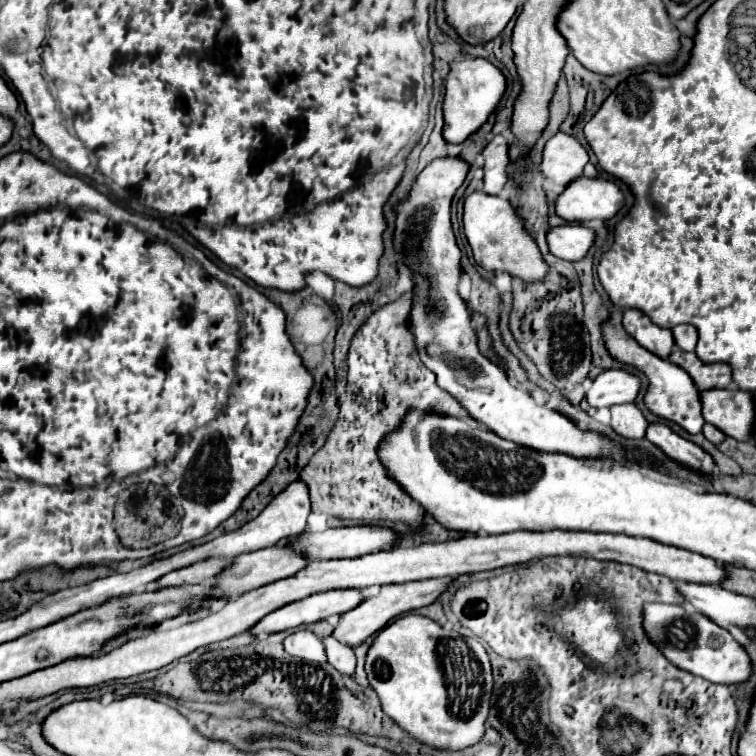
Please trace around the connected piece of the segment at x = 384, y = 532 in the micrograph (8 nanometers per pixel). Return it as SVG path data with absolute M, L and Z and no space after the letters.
M354 526L354 528L330 528L320 534L302 532L290 540L290 548L302 554L308 560L330 560L330 558L358 558L364 554L372 554L378 550L390 550L396 542L396 534L388 528L372 528L372 526Z

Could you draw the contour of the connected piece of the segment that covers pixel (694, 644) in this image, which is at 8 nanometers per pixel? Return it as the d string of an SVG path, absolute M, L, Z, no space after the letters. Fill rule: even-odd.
M646 604L644 628L660 652L678 668L702 676L716 684L742 684L752 676L752 664L746 650L730 636L728 630L716 626L710 618L690 612L674 604Z

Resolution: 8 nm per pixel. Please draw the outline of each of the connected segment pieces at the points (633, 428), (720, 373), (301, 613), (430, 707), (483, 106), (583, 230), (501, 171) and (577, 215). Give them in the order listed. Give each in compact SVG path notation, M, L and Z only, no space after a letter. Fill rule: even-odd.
M634 404L612 406L610 412L612 412L610 426L614 428L614 432L618 432L624 438L644 438L648 422L642 416L642 412L636 410Z
M674 348L668 360L672 364L684 368L700 392L712 390L712 388L726 388L732 380L730 366L726 366L726 364L704 364L698 360L698 356L694 352L684 352L680 348Z
M332 590L332 592L320 592L312 594L304 600L286 604L270 614L266 614L256 626L252 626L248 632L252 636L258 636L262 632L280 632L288 628L298 628L300 624L318 622L330 614L342 614L358 606L362 600L360 590Z
M398 616L374 638L366 656L366 674L370 686L378 692L384 714L388 714L402 730L412 734L416 742L438 750L458 752L482 740L490 712L494 678L488 654L476 638L464 638L454 630L444 630L426 616Z
M464 58L450 64L450 72L446 76L446 96L444 96L444 130L442 136L450 144L460 144L474 132L482 128L488 116L496 110L498 100L506 92L504 74L484 58Z
M564 224L548 232L550 252L562 260L578 262L596 242L596 232L584 224Z
M498 134L494 140L484 148L484 192L486 194L500 194L510 180L510 156L508 156L508 140Z
M576 178L570 186L558 196L556 200L556 214L568 222L588 222L594 218L610 220L624 208L624 194L622 190L606 178Z

